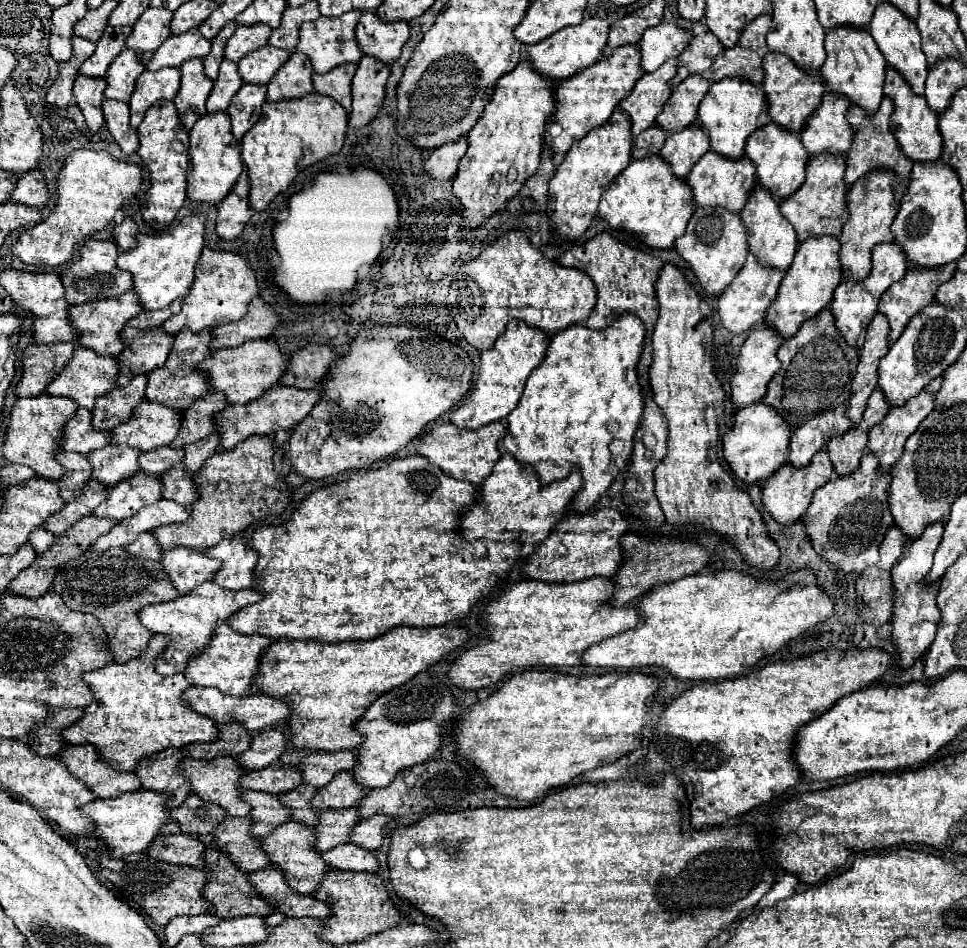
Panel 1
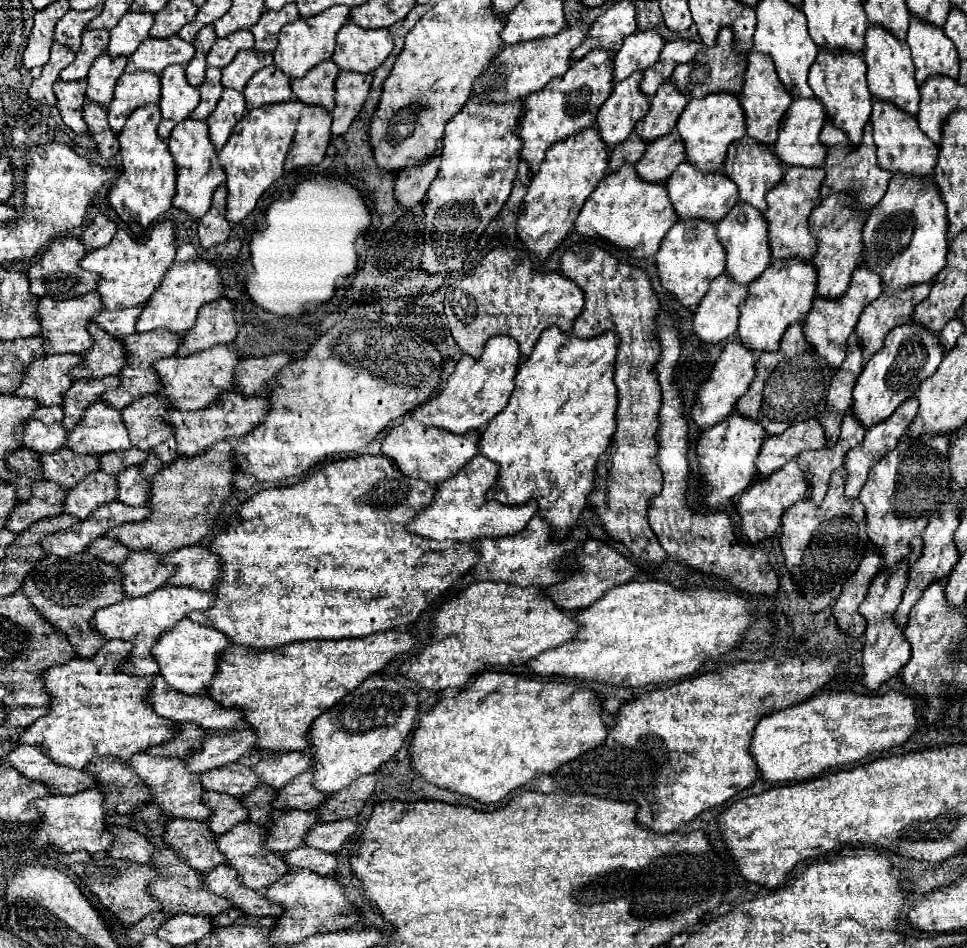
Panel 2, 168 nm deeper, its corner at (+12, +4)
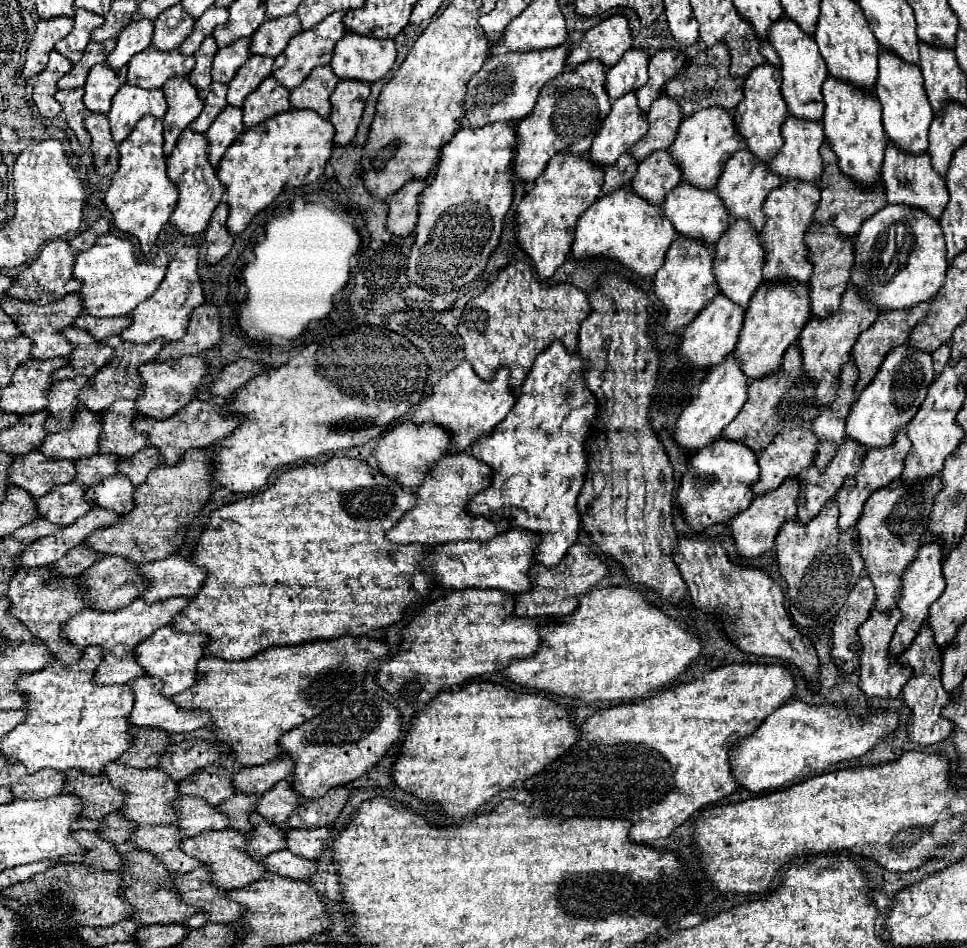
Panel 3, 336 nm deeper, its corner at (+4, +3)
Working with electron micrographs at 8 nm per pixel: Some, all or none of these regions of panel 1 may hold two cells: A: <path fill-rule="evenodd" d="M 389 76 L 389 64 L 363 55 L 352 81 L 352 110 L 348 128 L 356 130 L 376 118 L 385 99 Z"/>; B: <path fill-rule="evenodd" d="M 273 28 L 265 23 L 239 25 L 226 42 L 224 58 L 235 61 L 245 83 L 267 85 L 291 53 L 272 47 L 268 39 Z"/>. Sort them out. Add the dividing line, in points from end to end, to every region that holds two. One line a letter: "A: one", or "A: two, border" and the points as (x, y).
A: one
B: two, border (267, 44), (248, 52), (237, 63)

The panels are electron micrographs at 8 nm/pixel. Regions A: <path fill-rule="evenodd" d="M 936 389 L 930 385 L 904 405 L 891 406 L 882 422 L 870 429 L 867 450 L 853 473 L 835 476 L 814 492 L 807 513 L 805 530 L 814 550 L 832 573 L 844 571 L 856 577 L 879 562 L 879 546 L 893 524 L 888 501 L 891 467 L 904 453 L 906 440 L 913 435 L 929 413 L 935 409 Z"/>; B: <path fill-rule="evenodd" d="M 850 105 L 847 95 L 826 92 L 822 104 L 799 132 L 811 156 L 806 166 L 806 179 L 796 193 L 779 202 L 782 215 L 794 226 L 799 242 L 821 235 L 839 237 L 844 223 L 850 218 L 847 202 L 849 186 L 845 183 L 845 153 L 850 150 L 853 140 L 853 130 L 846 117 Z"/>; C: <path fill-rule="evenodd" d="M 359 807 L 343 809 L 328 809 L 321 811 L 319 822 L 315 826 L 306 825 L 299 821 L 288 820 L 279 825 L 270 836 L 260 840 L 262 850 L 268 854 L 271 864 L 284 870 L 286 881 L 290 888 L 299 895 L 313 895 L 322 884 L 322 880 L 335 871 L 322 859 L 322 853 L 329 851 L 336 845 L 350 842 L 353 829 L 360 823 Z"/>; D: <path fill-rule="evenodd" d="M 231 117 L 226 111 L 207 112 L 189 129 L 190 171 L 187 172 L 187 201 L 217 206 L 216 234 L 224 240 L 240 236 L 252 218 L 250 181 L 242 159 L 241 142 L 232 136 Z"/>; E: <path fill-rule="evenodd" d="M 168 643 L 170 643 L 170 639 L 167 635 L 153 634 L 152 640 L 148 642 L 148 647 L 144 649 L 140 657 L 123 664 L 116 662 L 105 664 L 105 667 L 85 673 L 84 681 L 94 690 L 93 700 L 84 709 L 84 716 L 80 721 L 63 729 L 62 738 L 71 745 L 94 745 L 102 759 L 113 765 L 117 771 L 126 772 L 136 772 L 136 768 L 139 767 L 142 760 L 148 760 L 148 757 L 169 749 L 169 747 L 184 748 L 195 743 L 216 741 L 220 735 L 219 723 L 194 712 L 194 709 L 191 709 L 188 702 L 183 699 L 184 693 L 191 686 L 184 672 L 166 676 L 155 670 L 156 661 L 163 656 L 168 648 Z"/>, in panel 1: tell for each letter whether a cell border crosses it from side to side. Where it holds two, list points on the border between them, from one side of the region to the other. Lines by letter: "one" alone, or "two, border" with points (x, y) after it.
A: two, border (867, 450), (871, 450), (877, 456), (882, 471), (889, 471)
B: two, border (844, 154), (824, 150), (811, 156)
C: two, border (315, 826), (313, 846), (322, 852)
D: two, border (244, 170), (239, 174), (231, 189), (217, 205)
E: one

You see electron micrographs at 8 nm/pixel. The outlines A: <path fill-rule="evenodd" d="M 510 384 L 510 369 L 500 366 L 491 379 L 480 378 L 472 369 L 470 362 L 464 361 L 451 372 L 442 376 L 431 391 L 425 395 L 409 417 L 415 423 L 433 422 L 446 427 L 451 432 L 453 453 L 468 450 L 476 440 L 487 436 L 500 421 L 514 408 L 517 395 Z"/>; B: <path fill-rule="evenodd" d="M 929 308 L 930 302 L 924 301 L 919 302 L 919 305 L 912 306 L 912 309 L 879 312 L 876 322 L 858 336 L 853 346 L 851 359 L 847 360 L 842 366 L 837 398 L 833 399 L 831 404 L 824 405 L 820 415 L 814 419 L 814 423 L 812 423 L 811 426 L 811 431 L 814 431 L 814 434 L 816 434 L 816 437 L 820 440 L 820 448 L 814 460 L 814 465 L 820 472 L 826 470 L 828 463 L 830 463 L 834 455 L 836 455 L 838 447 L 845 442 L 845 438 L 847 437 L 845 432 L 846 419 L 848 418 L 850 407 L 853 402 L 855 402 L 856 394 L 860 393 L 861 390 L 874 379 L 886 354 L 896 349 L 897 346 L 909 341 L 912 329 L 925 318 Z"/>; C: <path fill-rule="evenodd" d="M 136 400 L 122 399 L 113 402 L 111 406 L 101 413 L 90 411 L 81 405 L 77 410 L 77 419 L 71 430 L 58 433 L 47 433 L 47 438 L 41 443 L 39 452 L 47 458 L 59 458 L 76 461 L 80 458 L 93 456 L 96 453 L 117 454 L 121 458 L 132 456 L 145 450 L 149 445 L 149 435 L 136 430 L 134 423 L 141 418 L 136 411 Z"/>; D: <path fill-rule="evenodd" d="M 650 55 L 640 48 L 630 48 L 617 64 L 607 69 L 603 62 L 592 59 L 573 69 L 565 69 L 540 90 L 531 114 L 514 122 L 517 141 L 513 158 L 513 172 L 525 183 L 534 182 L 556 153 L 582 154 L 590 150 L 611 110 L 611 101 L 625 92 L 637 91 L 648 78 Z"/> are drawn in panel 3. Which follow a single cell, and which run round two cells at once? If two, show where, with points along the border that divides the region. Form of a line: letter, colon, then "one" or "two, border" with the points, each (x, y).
A: one
B: two, border (852, 358), (857, 370), (854, 388), (856, 393)
C: two, border (100, 413), (100, 433), (99, 452)
D: two, border (607, 69), (605, 90), (612, 99)

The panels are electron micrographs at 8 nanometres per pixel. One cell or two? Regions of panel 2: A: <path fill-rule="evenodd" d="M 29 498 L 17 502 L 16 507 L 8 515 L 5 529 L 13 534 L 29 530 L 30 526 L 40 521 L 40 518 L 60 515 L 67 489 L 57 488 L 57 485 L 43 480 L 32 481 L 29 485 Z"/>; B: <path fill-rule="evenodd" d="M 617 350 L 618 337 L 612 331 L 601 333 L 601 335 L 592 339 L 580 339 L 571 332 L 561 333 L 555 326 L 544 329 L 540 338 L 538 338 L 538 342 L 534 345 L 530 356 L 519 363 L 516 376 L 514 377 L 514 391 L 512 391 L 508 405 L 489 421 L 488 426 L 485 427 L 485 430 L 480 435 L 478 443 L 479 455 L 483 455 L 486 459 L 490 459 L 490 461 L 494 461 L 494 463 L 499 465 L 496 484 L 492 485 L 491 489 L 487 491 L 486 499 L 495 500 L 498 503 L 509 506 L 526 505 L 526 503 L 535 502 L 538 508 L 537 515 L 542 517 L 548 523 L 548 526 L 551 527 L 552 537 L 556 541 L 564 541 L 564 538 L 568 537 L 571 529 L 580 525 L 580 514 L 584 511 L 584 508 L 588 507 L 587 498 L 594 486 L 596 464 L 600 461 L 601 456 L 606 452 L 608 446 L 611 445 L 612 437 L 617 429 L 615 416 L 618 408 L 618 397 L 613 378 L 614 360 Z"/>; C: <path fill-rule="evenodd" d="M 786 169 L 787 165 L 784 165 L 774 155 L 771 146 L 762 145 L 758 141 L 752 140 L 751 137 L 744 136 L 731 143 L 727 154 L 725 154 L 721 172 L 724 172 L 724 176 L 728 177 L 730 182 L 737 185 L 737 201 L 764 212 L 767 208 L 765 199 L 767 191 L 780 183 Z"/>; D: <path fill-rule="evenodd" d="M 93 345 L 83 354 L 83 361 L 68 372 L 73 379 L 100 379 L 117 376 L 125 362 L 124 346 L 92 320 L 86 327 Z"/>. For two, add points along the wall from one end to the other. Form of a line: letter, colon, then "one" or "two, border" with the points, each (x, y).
A: one
B: one
C: one
D: one

